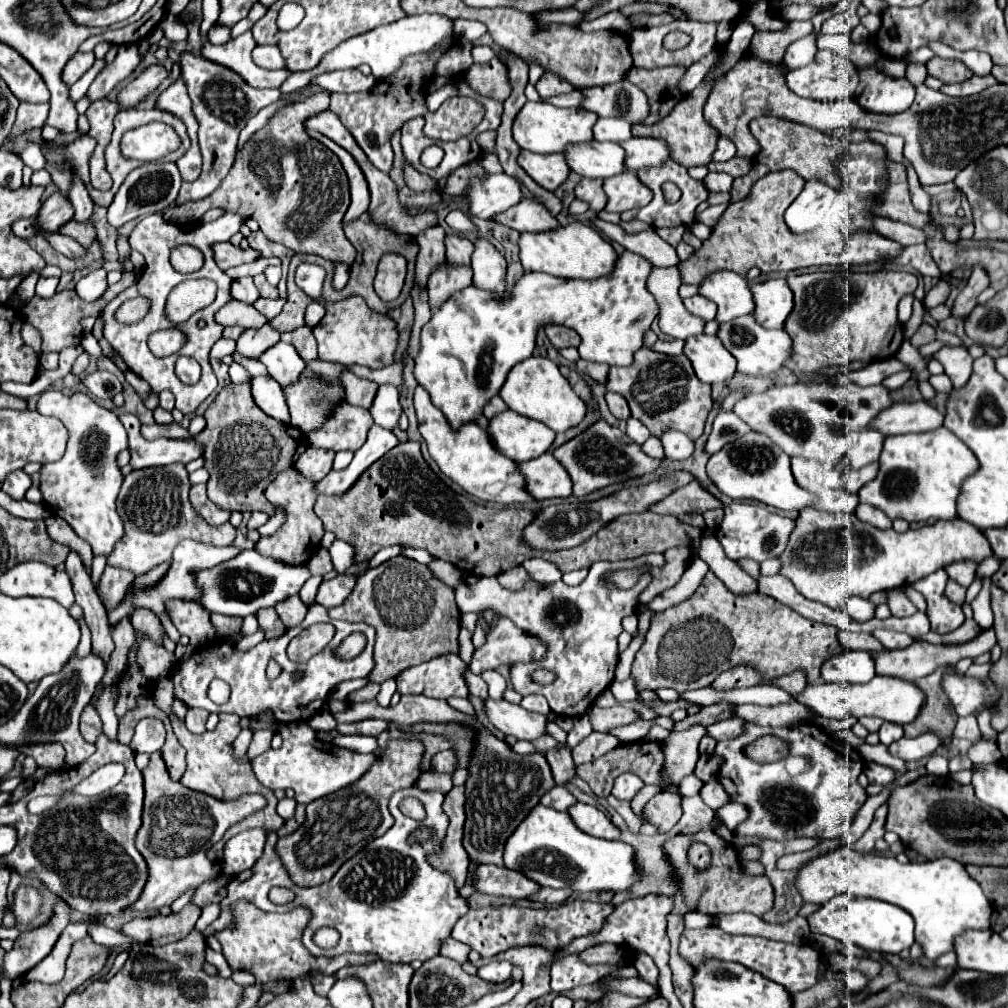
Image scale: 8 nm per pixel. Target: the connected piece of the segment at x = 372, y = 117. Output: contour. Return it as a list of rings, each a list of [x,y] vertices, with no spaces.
[[[435,50],[431,54],[419,54],[409,56],[407,62],[401,66],[399,72],[395,72],[391,78],[381,80],[375,88],[369,92],[359,94],[331,94],[331,106],[329,110],[337,112],[341,122],[347,126],[347,130],[353,134],[357,144],[367,154],[370,162],[379,170],[389,174],[393,166],[393,150],[391,150],[391,134],[401,128],[407,120],[415,116],[427,114],[425,108],[425,94],[423,88],[427,80],[433,76],[433,66],[441,56],[441,50]]]

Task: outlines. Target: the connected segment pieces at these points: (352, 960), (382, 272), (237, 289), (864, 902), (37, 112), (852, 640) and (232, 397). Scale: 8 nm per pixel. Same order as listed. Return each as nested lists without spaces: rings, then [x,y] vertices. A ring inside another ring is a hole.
[[[239,902],[235,906],[237,926],[217,932],[217,940],[223,946],[223,956],[229,962],[233,970],[249,970],[255,974],[257,984],[279,980],[279,978],[301,978],[301,976],[313,976],[317,972],[323,974],[335,974],[339,968],[349,964],[365,964],[371,960],[377,960],[373,954],[345,953],[335,958],[314,957],[304,947],[301,941],[303,928],[311,920],[309,908],[293,908],[285,914],[265,914],[257,910],[253,904]]]
[[[383,254],[374,279],[374,289],[381,300],[391,302],[399,296],[407,272],[407,260],[399,254]]]
[[[237,278],[237,280],[233,280],[231,294],[233,294],[233,298],[237,298],[241,302],[247,302],[247,304],[255,304],[255,300],[259,298],[259,292],[257,292],[257,288],[253,284],[253,278]]]
[[[847,894],[835,896],[831,902],[823,904],[817,912],[813,912],[807,921],[811,926],[811,933],[827,935],[839,942],[846,940],[846,937],[841,936],[847,936],[857,946],[871,952],[881,952],[881,954],[899,954],[901,950],[911,948],[911,944],[915,942],[913,940],[915,924],[911,916],[899,906],[873,900],[873,898],[855,898]]]
[[[23,104],[23,106],[19,106],[17,122],[11,132],[19,134],[19,132],[31,130],[31,128],[43,128],[47,116],[49,116],[49,104]]]
[[[839,632],[839,640],[843,648],[847,650],[869,650],[869,652],[883,652],[885,646],[875,640],[873,634],[851,634],[851,632]]]
[[[229,384],[205,412],[207,426],[195,436],[203,444],[203,460],[209,472],[207,494],[213,504],[227,512],[265,510],[271,512],[273,504],[265,500],[263,492],[271,480],[297,460],[309,446],[309,440],[299,428],[281,424],[267,416],[253,400],[249,384]]]

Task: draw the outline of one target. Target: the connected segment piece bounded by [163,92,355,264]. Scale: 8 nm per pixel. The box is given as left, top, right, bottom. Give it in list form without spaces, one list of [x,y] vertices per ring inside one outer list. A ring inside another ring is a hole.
[[[317,92],[307,100],[281,108],[269,124],[255,132],[253,138],[235,156],[235,164],[223,184],[207,198],[187,202],[167,210],[165,220],[175,224],[197,222],[209,208],[225,208],[243,218],[257,220],[261,232],[271,242],[279,242],[293,252],[317,254],[327,260],[353,264],[355,248],[343,232],[343,214],[349,208],[349,182],[339,158],[305,130],[307,116],[325,112],[327,92]]]

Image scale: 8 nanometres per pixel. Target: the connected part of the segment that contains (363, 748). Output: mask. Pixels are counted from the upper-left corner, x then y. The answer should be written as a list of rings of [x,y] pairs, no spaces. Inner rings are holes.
[[[335,736],[333,744],[345,750],[353,752],[375,752],[377,750],[377,738],[373,736]]]

